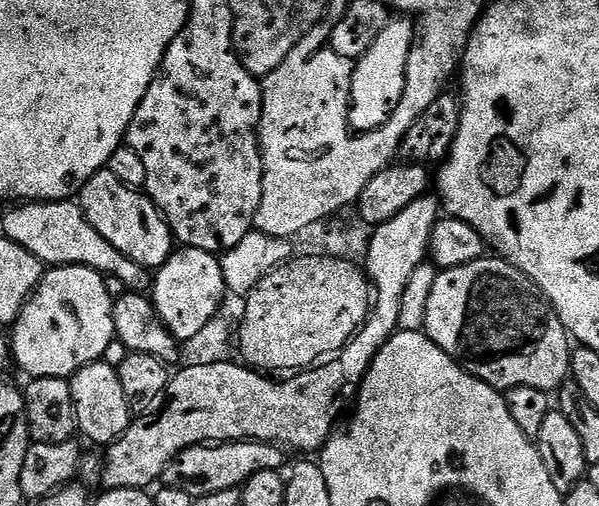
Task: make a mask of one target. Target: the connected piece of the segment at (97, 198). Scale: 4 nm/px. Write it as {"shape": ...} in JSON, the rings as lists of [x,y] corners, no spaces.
{"shape":[[[102,170],[80,190],[78,202],[84,216],[118,249],[118,253],[126,253],[138,265],[149,269],[163,266],[174,252],[174,236],[160,210],[152,203],[143,190],[127,187],[114,173]]]}

